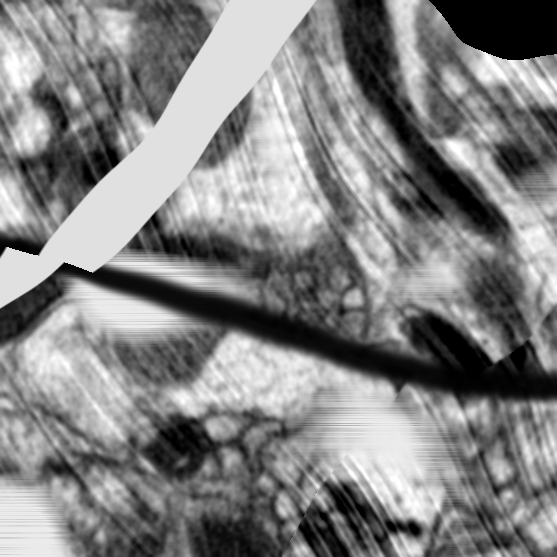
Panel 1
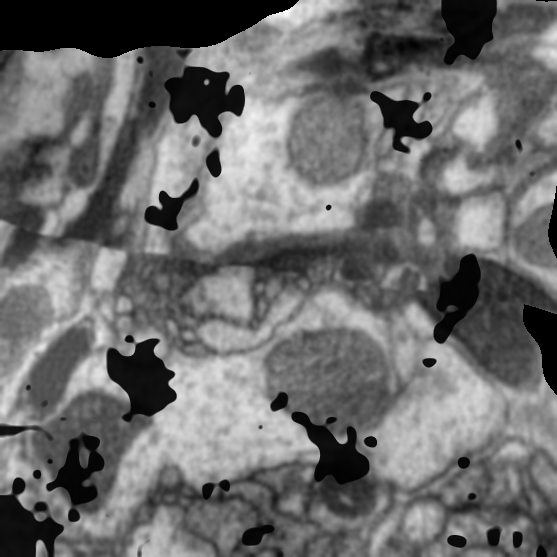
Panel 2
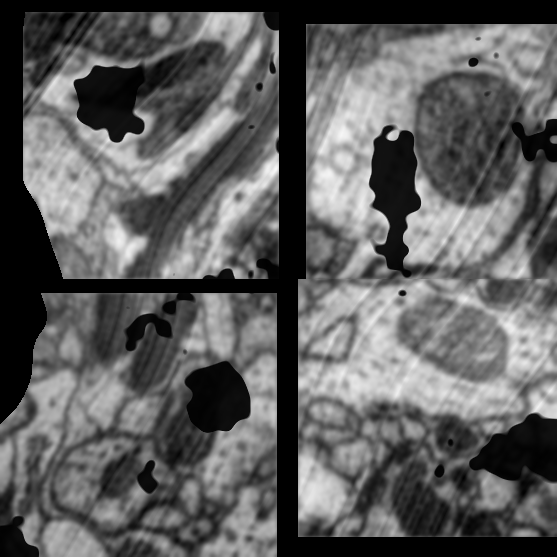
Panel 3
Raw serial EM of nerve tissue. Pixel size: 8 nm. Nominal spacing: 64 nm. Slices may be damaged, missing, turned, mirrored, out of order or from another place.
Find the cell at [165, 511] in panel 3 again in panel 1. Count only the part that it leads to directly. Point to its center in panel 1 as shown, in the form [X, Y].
[496, 467]

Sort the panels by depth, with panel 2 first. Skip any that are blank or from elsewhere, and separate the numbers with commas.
2, 1, 3

